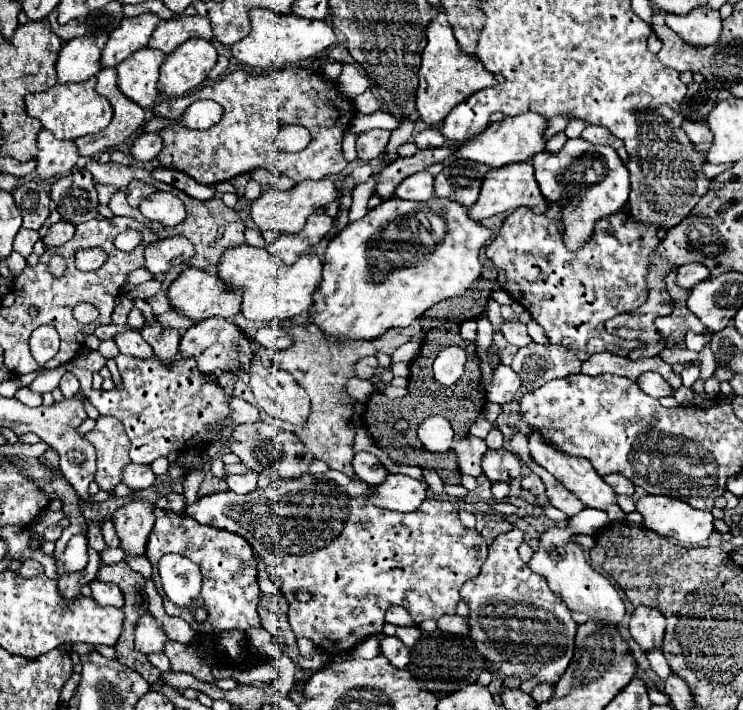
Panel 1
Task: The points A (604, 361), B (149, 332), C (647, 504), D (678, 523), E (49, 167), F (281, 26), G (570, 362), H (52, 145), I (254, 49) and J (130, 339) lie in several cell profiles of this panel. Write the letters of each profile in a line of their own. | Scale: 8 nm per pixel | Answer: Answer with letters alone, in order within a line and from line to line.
A
B
C D
E H
F I
G
J

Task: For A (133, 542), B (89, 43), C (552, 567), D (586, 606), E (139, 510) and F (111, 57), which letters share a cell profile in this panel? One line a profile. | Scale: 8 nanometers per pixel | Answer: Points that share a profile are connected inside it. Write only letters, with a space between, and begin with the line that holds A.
A E
B
C D
F

